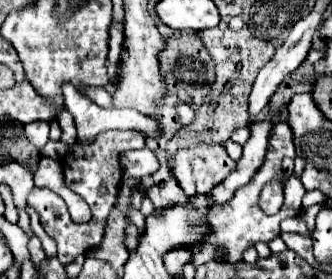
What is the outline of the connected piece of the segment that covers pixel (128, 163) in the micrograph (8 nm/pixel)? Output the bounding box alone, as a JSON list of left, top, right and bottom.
[122,147,158,179]

